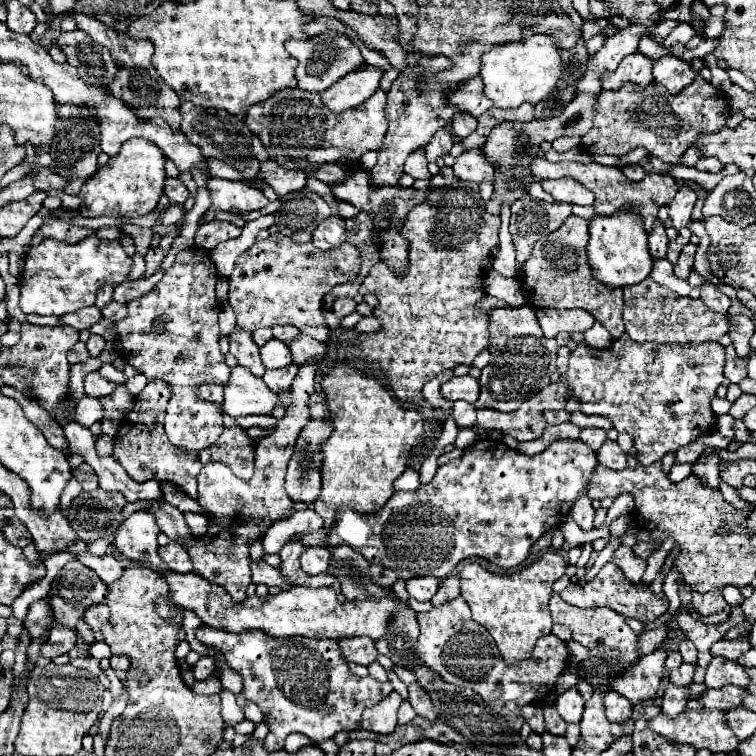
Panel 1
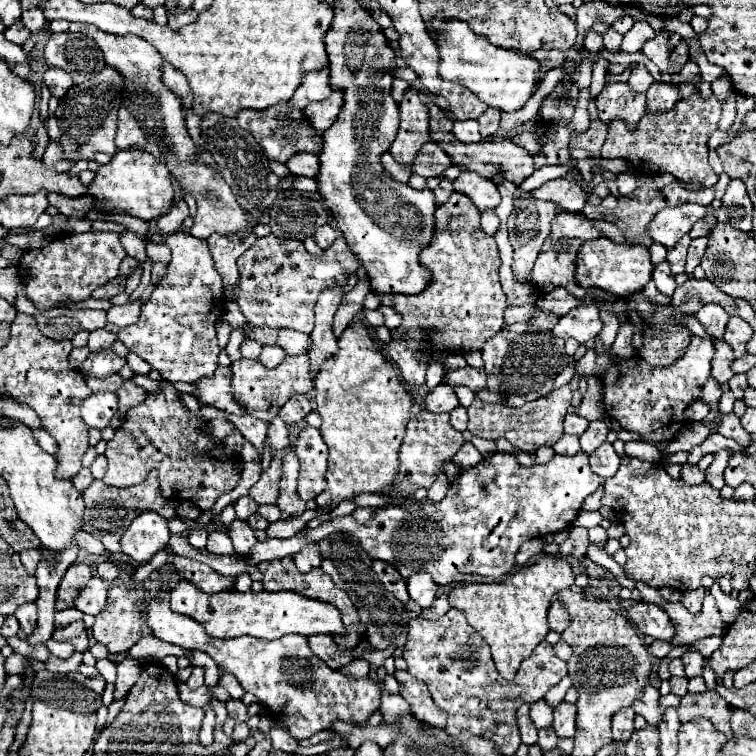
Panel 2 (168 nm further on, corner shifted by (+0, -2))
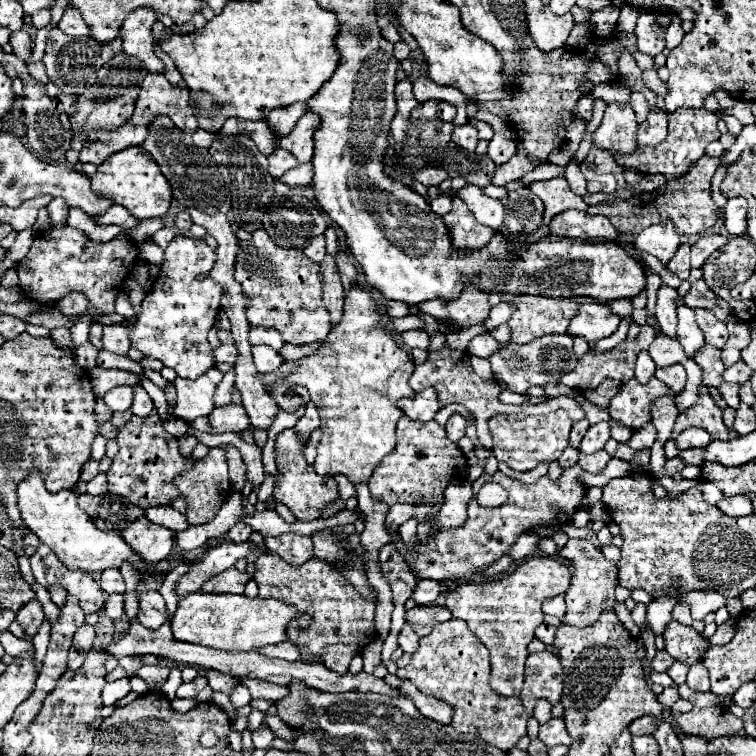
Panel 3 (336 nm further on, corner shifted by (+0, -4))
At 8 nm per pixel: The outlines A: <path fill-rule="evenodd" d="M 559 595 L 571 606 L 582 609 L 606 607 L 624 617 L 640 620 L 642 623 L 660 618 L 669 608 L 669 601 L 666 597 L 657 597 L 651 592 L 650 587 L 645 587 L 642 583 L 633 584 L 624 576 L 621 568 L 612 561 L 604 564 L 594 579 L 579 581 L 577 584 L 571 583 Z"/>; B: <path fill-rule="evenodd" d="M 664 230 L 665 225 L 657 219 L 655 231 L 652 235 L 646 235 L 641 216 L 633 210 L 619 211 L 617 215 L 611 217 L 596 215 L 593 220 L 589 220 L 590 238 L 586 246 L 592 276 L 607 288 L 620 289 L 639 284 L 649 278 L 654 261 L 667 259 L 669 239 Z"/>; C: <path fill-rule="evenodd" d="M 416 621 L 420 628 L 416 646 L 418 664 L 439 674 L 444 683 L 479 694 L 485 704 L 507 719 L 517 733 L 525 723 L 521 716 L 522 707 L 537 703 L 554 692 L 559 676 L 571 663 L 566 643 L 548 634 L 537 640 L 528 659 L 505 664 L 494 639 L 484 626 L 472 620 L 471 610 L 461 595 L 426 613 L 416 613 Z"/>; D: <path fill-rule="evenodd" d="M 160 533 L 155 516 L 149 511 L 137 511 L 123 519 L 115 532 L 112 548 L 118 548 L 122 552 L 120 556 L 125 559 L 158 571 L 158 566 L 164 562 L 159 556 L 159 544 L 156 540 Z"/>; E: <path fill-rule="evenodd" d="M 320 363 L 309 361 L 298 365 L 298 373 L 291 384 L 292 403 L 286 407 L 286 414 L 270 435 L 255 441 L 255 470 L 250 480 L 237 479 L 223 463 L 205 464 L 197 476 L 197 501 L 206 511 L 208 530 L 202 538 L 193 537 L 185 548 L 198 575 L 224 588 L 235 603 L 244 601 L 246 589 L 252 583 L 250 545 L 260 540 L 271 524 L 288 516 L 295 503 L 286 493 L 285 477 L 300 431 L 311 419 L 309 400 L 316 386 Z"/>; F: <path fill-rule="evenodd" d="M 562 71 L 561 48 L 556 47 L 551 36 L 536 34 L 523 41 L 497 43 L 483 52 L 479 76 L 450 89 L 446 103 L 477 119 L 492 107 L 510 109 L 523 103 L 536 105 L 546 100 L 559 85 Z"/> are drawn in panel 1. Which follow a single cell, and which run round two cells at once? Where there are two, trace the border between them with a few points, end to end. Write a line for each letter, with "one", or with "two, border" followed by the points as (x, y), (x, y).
A: one
B: two, border (648, 235), (648, 251), (655, 260)
C: one
D: one
E: one
F: two, border (479, 76), (482, 82), (482, 91), (494, 106)

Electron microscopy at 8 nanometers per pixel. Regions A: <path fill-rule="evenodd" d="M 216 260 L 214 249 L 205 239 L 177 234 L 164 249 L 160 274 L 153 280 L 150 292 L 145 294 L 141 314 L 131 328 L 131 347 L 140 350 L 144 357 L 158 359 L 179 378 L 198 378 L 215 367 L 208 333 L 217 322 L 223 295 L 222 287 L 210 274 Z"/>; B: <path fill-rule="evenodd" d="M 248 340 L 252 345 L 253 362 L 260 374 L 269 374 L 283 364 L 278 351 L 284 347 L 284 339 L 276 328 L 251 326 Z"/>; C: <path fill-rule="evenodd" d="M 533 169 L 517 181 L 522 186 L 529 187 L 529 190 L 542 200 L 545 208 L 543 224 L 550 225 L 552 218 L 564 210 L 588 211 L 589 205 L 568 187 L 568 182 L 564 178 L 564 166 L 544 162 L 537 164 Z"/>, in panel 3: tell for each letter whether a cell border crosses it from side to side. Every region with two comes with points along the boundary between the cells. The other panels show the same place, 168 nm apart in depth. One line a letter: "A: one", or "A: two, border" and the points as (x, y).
A: one
B: two, border (252, 346), (264, 344), (277, 351)
C: two, border (563, 177), (560, 175), (536, 180), (528, 186)

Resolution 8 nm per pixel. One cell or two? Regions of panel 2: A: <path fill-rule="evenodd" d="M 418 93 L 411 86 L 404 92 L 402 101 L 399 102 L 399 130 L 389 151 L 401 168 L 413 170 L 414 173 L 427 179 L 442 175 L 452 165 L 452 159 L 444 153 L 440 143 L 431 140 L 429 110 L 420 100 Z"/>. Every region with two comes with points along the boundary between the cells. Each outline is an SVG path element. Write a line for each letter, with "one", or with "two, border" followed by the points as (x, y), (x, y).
A: two, border (430, 138), (419, 149), (412, 160), (413, 169)

